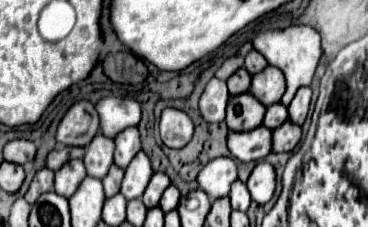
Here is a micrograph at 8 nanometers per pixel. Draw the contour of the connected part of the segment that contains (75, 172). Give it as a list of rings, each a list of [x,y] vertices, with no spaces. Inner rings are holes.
[[[81,160],[67,162],[61,170],[55,172],[55,192],[71,198],[77,192],[77,186],[81,186],[81,178],[87,176],[85,164]]]

